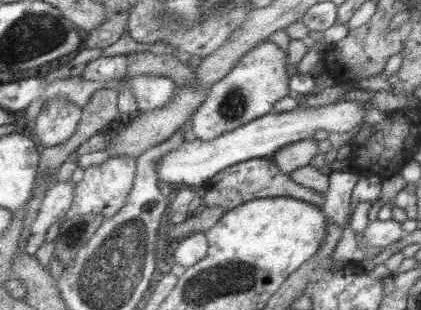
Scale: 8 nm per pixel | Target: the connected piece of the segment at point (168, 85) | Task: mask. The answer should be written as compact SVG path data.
M139 75L133 79L126 76L121 80L133 93L136 100L138 112L147 112L162 108L174 95L176 84L167 77L151 75Z

